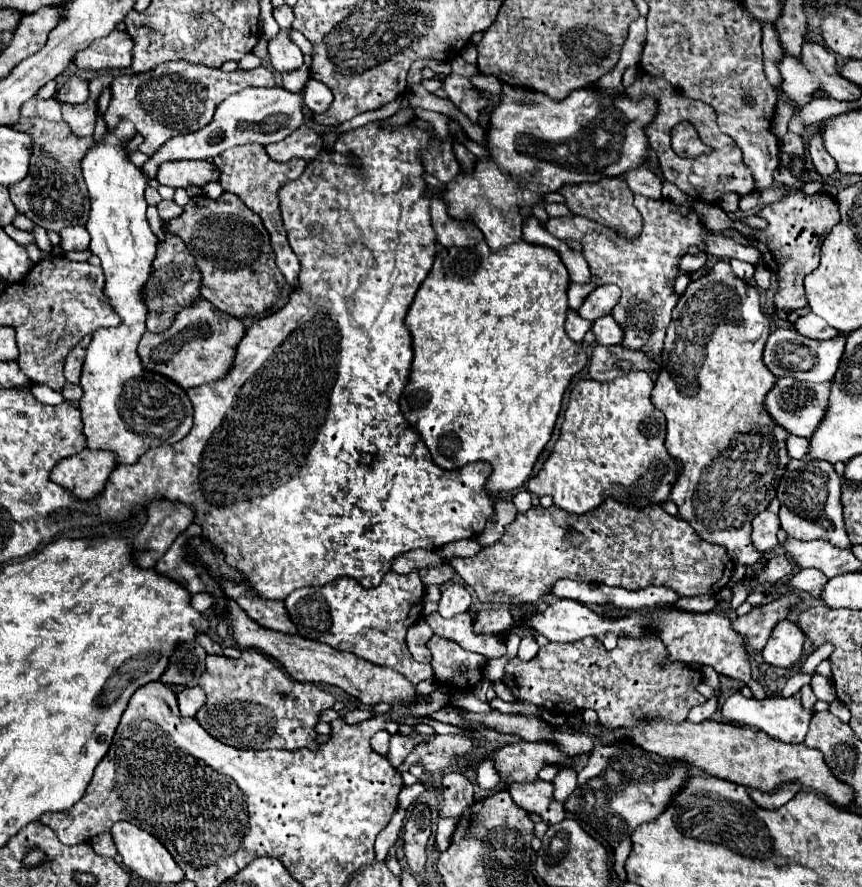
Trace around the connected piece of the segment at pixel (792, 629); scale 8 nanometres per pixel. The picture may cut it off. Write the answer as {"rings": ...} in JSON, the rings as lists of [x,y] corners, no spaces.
{"rings":[[[780,621],[766,647],[762,649],[762,657],[768,665],[774,667],[790,667],[800,661],[804,651],[804,633],[792,621]]]}

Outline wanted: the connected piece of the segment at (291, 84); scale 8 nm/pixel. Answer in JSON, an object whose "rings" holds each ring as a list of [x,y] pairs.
{"rings":[[[302,65],[302,67],[298,67],[298,69],[290,71],[290,73],[282,73],[282,83],[284,83],[284,87],[286,87],[288,91],[298,93],[298,91],[302,89],[302,83],[308,81],[308,77],[310,77],[310,75],[308,75],[308,67]]]}

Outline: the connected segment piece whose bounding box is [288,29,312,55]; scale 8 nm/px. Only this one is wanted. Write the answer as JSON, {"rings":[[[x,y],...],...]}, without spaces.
{"rings":[[[290,29],[288,31],[290,33],[290,39],[300,47],[300,51],[304,53],[304,55],[310,55],[312,53],[312,45],[310,45],[310,41],[300,33],[300,31],[296,31],[296,29]]]}

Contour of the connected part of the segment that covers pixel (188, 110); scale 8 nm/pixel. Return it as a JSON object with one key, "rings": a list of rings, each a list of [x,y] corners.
{"rings":[[[186,61],[162,63],[146,73],[122,73],[114,77],[112,83],[112,101],[106,111],[106,125],[112,129],[118,123],[118,117],[126,117],[136,125],[136,131],[144,135],[140,151],[152,155],[174,135],[194,133],[206,127],[212,121],[212,115],[220,101],[228,95],[246,89],[246,87],[274,87],[274,75],[266,67],[256,69],[236,69],[224,73],[220,69],[210,69],[202,65],[192,65]]]}

